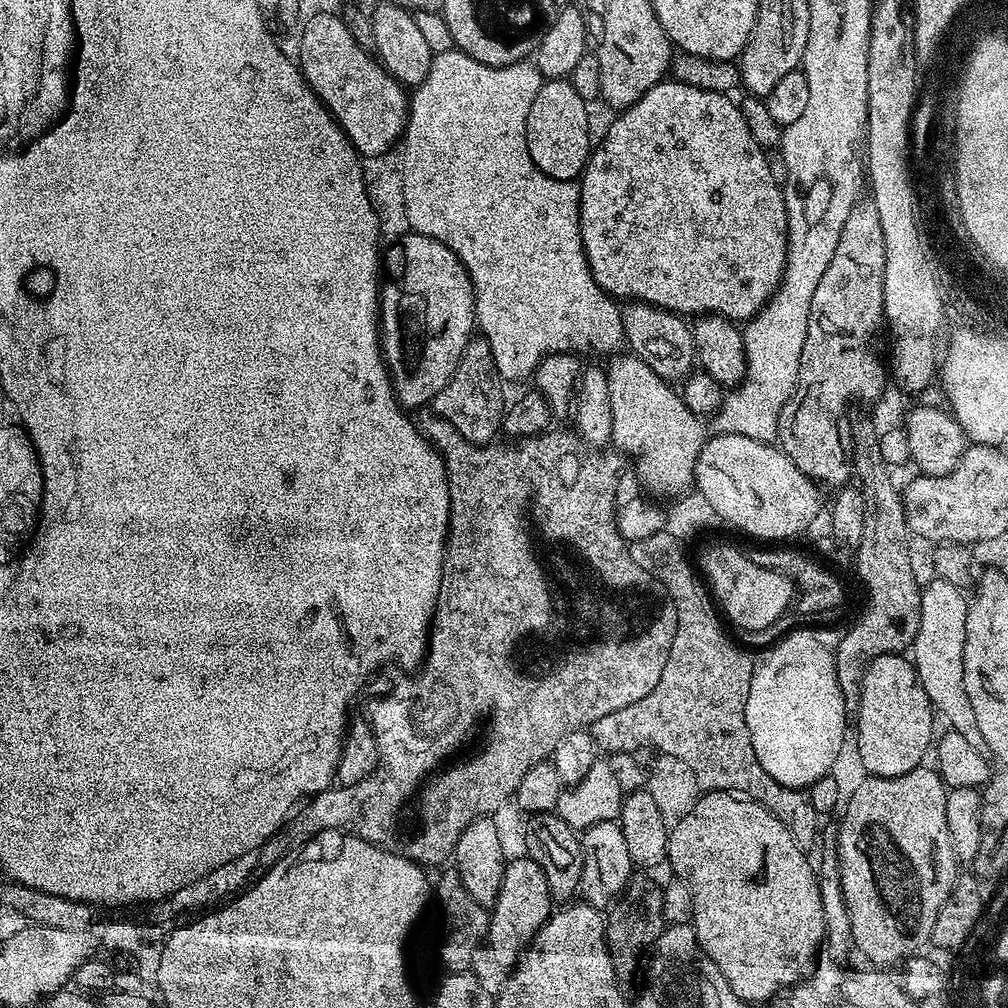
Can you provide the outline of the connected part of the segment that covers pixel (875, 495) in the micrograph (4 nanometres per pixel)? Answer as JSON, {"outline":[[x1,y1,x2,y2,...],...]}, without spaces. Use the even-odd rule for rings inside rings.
{"outline":[[856,419,854,437,858,446,860,475,858,488,865,500,863,535,858,546,854,565,860,580,868,584,868,605,856,620,852,629,845,631,836,652,838,684,849,709,860,706,860,684,864,681,870,662,879,656,890,656,911,649,912,640,918,634,920,621,921,581,916,581,912,569,912,552,908,549,910,533,904,521,902,492,893,476,885,471,872,424]]}

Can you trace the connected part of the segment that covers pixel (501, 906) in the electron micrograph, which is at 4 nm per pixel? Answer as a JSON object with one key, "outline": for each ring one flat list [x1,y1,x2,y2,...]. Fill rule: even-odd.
{"outline":[[520,854,517,860,509,859,504,866,504,877,496,895,496,903,491,905,488,917,486,948,492,951,493,962,503,970,515,968,521,952,528,947,536,931,545,924,553,911,554,901,548,889,546,874,542,874,538,862,528,859,524,854]]}

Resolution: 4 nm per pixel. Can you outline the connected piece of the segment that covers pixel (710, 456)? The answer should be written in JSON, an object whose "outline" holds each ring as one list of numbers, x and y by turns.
{"outline":[[711,435,696,459,693,483,723,523,728,522,760,542,786,542,802,533,822,506,821,489,802,474,786,453,773,443,745,435]]}

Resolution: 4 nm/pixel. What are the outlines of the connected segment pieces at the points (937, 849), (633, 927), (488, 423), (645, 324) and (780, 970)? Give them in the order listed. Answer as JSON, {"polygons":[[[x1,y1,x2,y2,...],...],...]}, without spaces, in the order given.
{"polygons":[[[921,766,915,768,913,772,907,772,901,776,869,776,854,794,847,797,843,805,842,813,844,817,840,820,840,832,835,833,836,856,840,859,840,881,842,882,842,894,846,898,846,910,850,910,850,930,852,931,852,943,855,951,861,952,868,960,873,960,873,965,888,966,884,964,896,964,907,961,909,957,917,955,921,951,923,944,927,945,932,939,934,922,938,918,938,910,946,902,948,895,954,890,958,879,958,861,950,842,950,830,946,824,946,794,948,788,944,780,932,766]],[[633,874,623,892,612,901,604,916,604,941,610,954,610,962,614,962,616,978,627,982,636,972,640,964,640,955,653,943,659,941,664,931,664,915,662,914,663,887,652,877,652,874]],[[482,338,469,340,466,350,462,350,462,358,458,358,458,366,446,382,446,386,432,399,431,409,438,413,462,438,471,444,487,445,501,431,506,411,504,400,505,381,494,362,494,354,490,350,490,342]],[[628,302,623,305,620,317,624,327,624,339,631,355,637,356,654,374,669,382,683,381,697,363,694,338,689,321,685,317,668,312,653,304]],[[708,790,697,799,696,805,687,812,681,820,671,825,668,834,667,863,672,863,672,868,679,879,685,880,692,891,692,918,690,927,694,933,695,943,700,944,699,951,709,956,722,970,726,982,730,982,730,990,742,1000,755,1002,755,1000,768,1000,775,992,791,989,793,985,804,981,813,973,818,963,818,949,824,942,824,915,822,914,822,896,819,893,817,869,813,861,804,857,801,841,790,834,790,830,770,810,766,810,757,800,749,800,740,794,733,794,728,790]]]}

